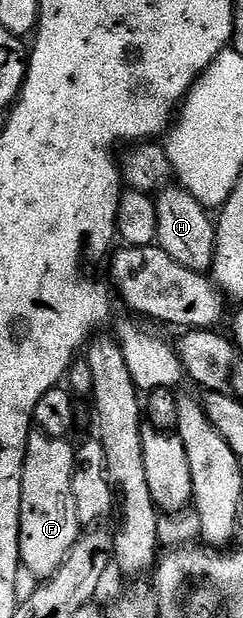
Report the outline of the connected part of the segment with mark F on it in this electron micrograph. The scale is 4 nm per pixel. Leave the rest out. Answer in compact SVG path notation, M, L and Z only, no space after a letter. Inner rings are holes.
M33 434L27 440L27 453L23 463L21 486L21 514L19 515L19 558L38 578L48 578L65 562L81 533L79 500L73 498L73 474L75 473L75 448L67 445L66 439Z

